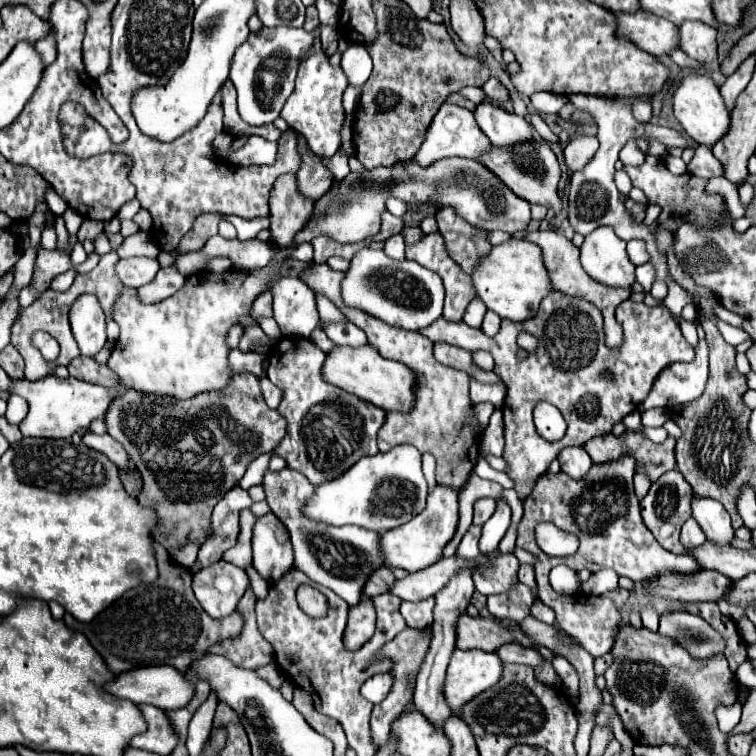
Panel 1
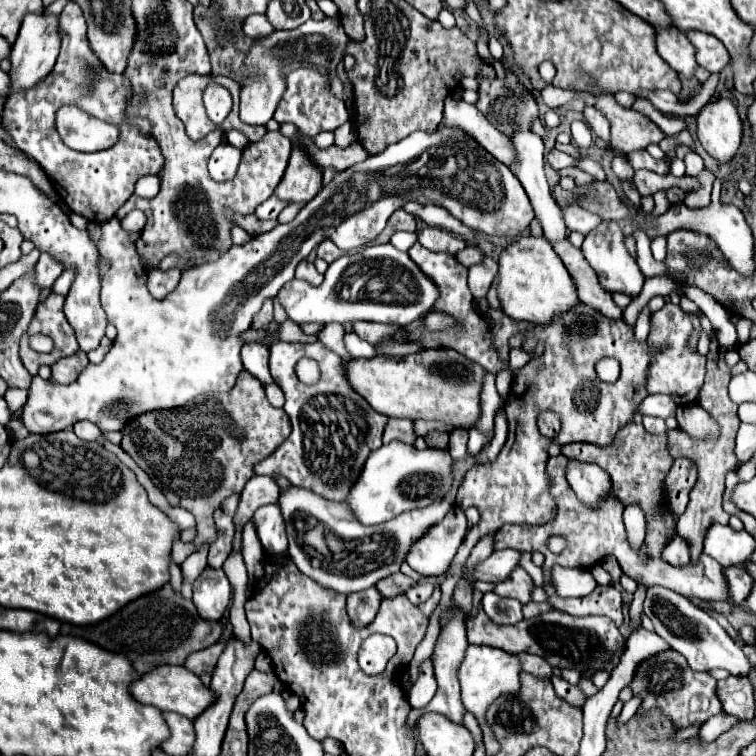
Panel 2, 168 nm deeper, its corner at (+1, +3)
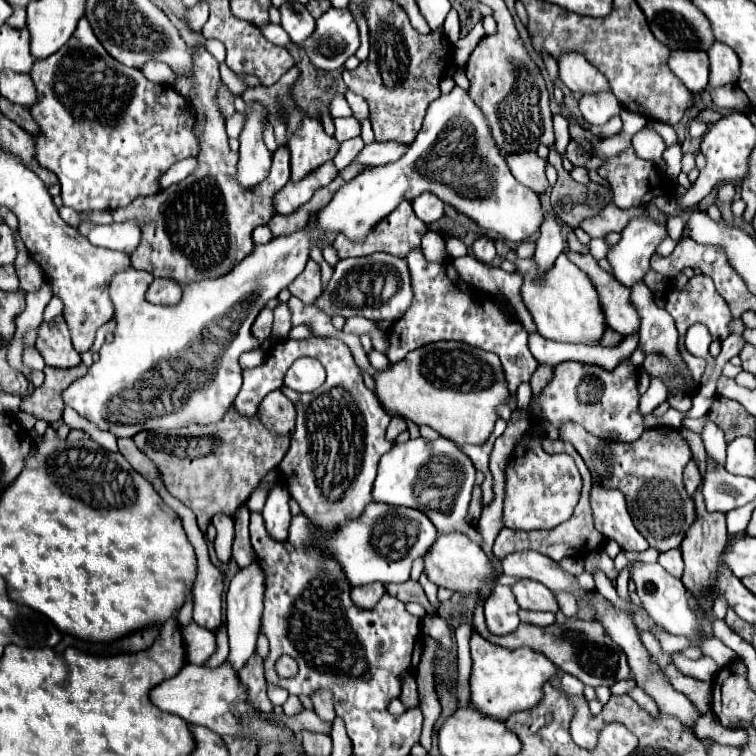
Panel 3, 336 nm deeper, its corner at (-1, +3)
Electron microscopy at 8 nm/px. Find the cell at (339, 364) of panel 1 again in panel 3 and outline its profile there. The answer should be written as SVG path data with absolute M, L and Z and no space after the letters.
M435 342L433 346L411 351L401 362L389 364L387 370L379 370L373 376L375 396L387 412L395 412L417 426L431 426L441 436L461 444L483 444L493 432L497 414L495 408L507 400L509 390L503 376L499 356L481 348L471 348L463 342Z

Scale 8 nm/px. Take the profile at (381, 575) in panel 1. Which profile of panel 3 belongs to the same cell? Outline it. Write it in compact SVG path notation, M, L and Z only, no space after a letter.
M407 580L403 584L387 584L385 590L387 590L387 594L391 594L393 598L397 598L401 602L419 602L419 604L425 606L427 612L435 612L435 608L427 602L427 596L425 596L419 582Z

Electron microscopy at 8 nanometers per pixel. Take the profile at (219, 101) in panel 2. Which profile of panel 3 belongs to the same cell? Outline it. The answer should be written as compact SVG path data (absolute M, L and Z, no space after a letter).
M199 48L193 52L191 70L191 76L175 72L175 82L171 82L171 88L186 99L188 110L197 120L201 117L199 114L203 113L199 128L195 128L195 136L199 138L195 172L191 172L179 184L161 190L159 194L135 198L129 204L129 210L119 208L113 212L115 222L131 218L137 218L141 222L143 238L131 254L131 264L137 270L147 270L155 278L171 276L181 284L201 278L223 276L237 262L241 262L253 250L253 228L265 224L275 214L271 204L273 194L289 182L289 150L279 148L273 152L269 178L265 178L259 186L253 186L251 190L243 190L243 186L239 186L239 154L229 148L225 120L221 118L213 102L215 90L221 85L219 62L207 52L207 48Z

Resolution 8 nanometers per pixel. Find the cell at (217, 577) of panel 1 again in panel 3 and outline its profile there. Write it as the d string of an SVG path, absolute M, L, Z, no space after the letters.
M166 488L157 493L161 496L165 504L173 508L173 510L179 514L179 518L183 520L185 532L187 532L189 540L191 540L193 546L195 546L195 554L197 554L197 578L195 578L195 584L193 584L193 602L195 602L193 620L195 620L199 626L203 626L203 628L207 628L207 630L213 630L213 628L221 626L221 622L223 622L223 592L225 592L223 574L221 574L221 570L217 570L217 568L211 564L211 560L209 560L207 542L205 542L203 532L199 530L199 526L197 526L197 522L195 522L195 514L193 514L187 506L183 506L177 498L171 496Z

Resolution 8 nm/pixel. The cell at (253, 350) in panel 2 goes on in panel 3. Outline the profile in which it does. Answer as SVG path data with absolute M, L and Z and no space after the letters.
M299 358L283 378L283 386L295 392L313 392L325 382L323 364L315 358Z

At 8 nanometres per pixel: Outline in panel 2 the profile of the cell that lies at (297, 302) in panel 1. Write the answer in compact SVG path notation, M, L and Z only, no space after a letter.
M377 244L363 248L363 252L353 252L331 262L321 286L313 288L307 281L295 278L281 288L277 298L289 318L297 324L345 324L365 320L405 326L427 314L433 308L437 294L437 286L433 286L433 282L421 274L407 252L397 250L393 244Z

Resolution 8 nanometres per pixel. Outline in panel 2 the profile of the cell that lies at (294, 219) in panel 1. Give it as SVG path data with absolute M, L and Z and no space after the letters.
M293 144L289 166L275 194L281 200L291 202L309 202L321 190L321 168L309 158L307 150L301 144Z

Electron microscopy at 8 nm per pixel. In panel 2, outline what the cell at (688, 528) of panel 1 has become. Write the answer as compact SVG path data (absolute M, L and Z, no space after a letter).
M675 536L669 542L669 546L665 546L661 558L665 558L665 562L669 562L671 566L687 566L689 564L689 546L681 542L681 536Z

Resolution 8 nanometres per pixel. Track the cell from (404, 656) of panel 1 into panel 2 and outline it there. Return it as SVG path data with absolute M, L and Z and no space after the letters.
M373 634L361 644L359 666L365 674L379 674L385 670L385 664L393 654L395 654L395 642L389 636Z

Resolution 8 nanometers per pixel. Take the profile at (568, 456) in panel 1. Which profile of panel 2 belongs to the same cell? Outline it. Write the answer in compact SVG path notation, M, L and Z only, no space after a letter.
M569 462L567 468L567 480L571 488L575 490L577 498L587 506L587 508L597 508L597 504L613 494L611 478L605 470L599 466L587 464L587 462Z

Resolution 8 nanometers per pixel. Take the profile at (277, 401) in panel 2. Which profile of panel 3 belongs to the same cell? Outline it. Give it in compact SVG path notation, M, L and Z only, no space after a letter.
M279 389L270 392L260 403L258 414L277 434L291 434L295 426L295 408Z

